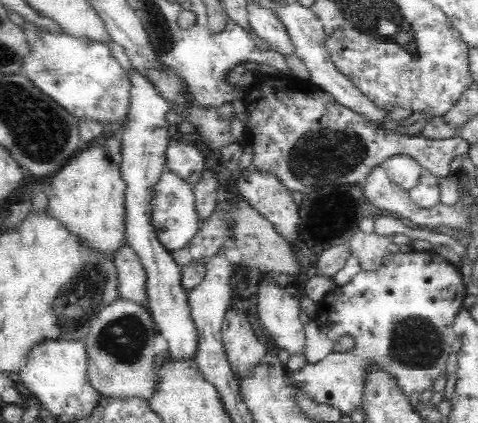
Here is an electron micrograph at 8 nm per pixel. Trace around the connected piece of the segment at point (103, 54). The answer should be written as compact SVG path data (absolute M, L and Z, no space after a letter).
M29 23L24 31L32 46L32 53L26 58L20 72L27 75L37 88L76 117L96 118L105 123L125 119L129 106L126 69L103 41L88 36L41 33Z

